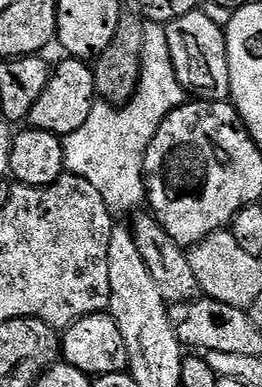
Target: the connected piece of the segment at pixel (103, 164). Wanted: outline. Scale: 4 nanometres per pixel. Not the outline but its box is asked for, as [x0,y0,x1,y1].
[63,21,186,213]

